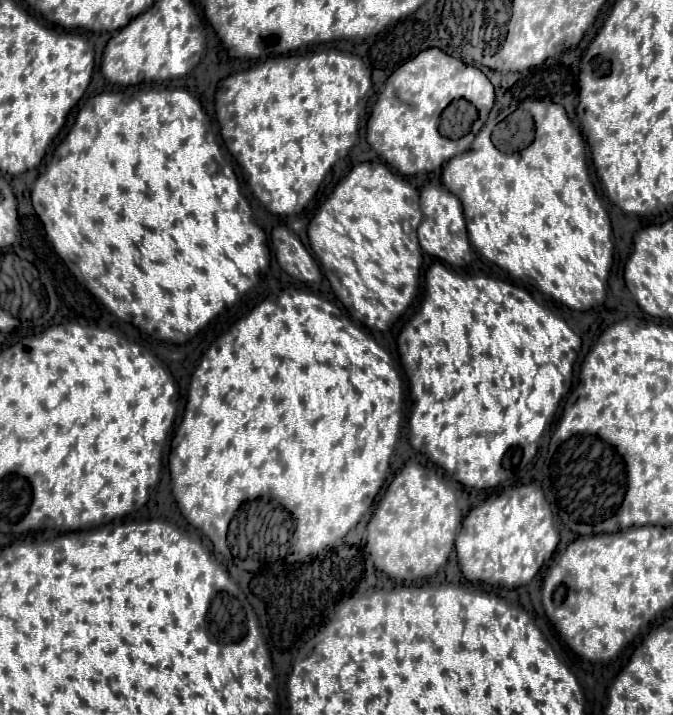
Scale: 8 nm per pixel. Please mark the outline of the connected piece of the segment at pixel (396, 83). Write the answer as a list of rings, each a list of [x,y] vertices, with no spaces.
[[[425,49],[415,59],[403,63],[385,83],[367,123],[367,143],[401,175],[433,173],[451,157],[471,149],[473,139],[483,129],[489,111],[493,109],[495,91],[485,73],[473,65],[465,65],[441,49]]]

